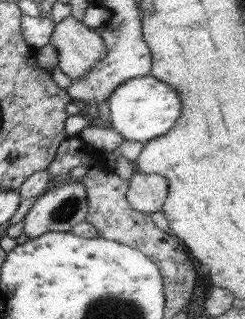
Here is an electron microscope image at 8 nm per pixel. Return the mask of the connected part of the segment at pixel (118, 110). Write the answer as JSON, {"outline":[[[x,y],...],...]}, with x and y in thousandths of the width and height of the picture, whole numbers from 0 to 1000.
{"outline":[[[604,232],[518,248],[469,273],[441,301],[453,401],[502,436],[604,445],[669,423],[731,364],[731,310],[718,288],[673,260]]]}

